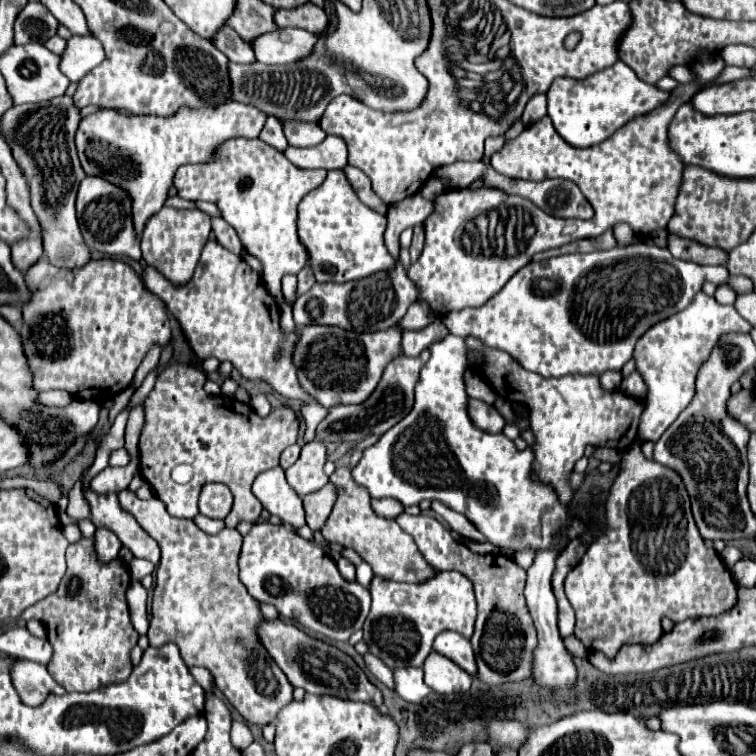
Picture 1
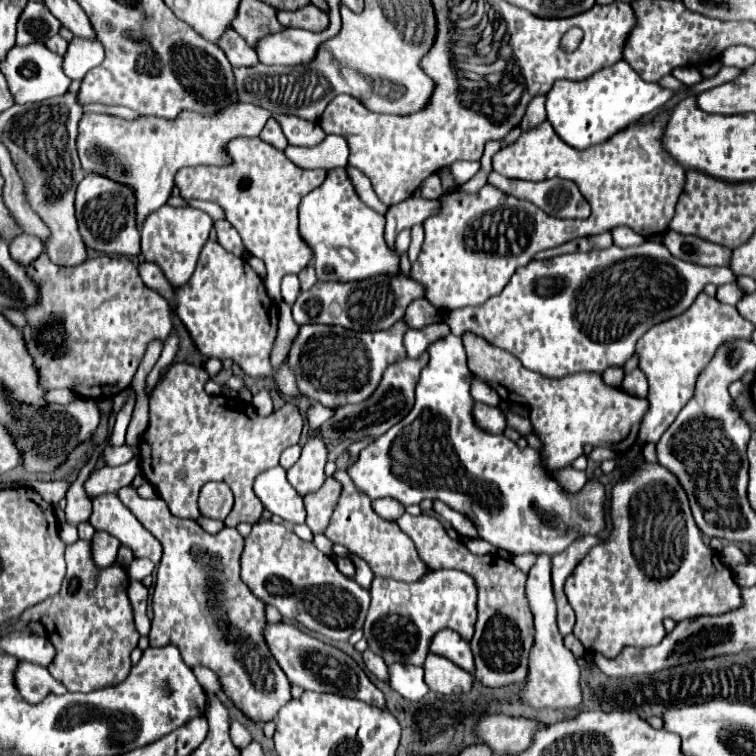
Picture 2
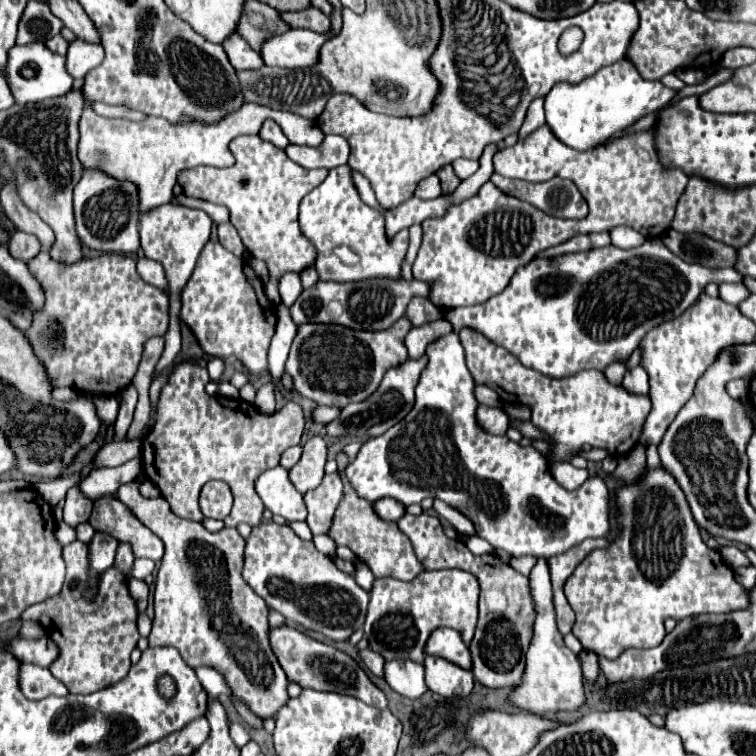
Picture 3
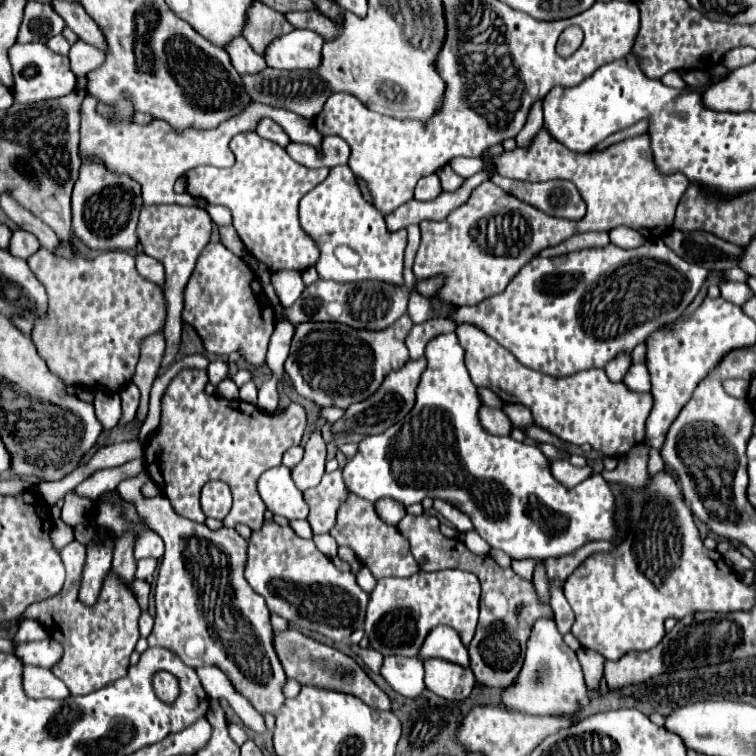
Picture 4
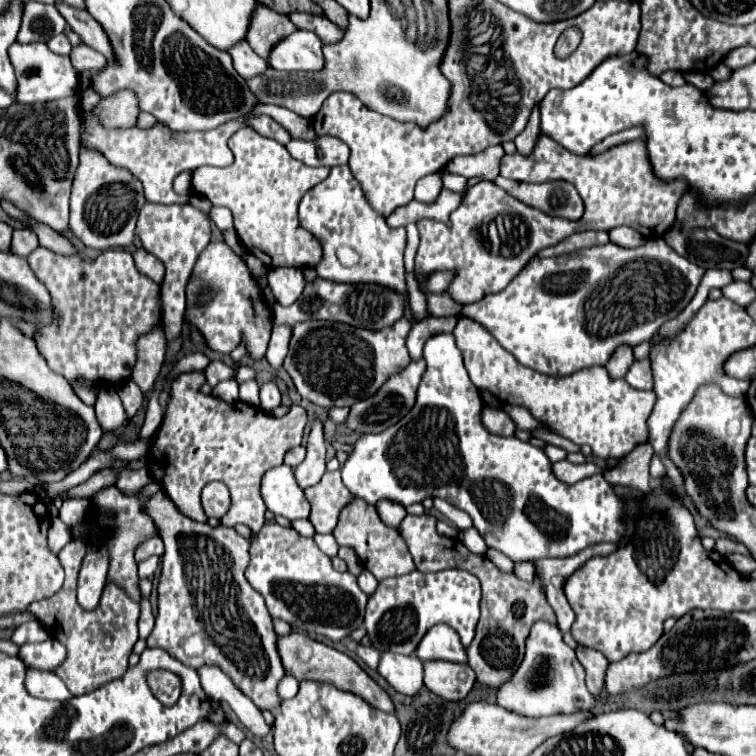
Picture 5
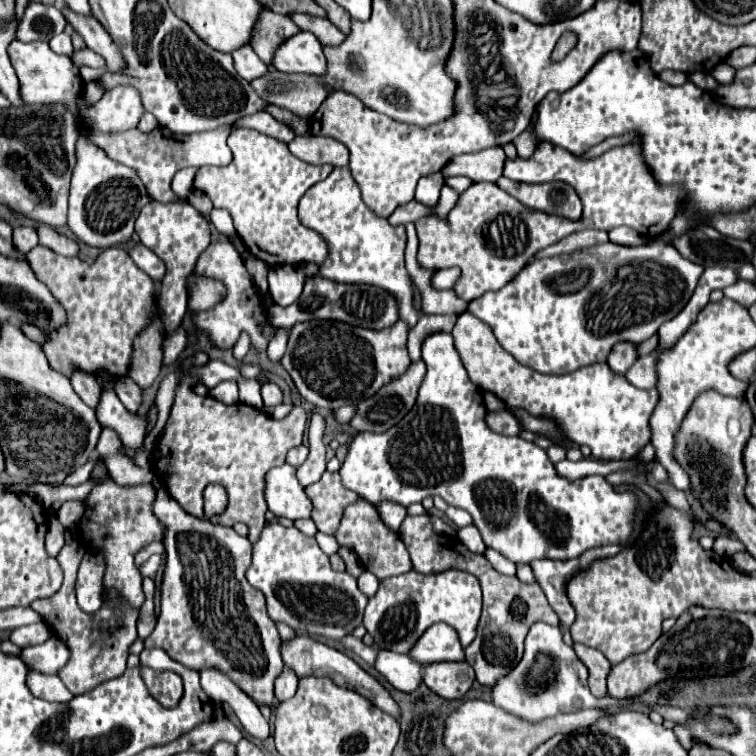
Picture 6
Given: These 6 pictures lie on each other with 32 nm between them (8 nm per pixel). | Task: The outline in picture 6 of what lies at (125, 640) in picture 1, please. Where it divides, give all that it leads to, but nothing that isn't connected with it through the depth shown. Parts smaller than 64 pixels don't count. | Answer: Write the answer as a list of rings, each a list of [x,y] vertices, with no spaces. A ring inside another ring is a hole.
[[[72,540],[68,542],[60,554],[56,556],[62,570],[64,570],[64,584],[62,588],[44,600],[36,600],[30,608],[34,608],[36,612],[42,614],[42,618],[46,620],[46,624],[52,628],[52,632],[68,642],[68,650],[70,650],[70,682],[64,682],[66,688],[72,694],[82,694],[88,692],[92,688],[96,688],[98,684],[118,678],[124,670],[126,670],[126,660],[128,660],[128,650],[132,646],[132,642],[138,638],[136,632],[136,620],[138,620],[138,610],[130,608],[126,602],[122,602],[122,598],[118,596],[116,590],[110,590],[108,596],[102,602],[102,608],[94,614],[88,614],[84,610],[80,610],[80,606],[76,604],[76,572],[80,566],[80,558],[86,554],[86,548],[82,542]]]

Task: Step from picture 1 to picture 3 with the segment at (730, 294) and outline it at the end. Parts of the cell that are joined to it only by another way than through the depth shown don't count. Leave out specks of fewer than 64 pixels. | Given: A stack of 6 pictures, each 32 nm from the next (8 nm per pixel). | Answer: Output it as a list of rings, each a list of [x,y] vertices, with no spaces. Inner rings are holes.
[[[720,284],[718,298],[722,298],[728,304],[740,304],[744,298],[748,298],[748,290],[744,284]]]

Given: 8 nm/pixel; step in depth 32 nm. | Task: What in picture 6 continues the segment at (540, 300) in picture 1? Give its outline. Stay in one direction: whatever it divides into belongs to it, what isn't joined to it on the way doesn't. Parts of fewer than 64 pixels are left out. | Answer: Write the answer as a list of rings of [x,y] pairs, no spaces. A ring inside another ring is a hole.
[[[652,240],[648,244],[642,244],[642,246],[620,246],[620,244],[614,244],[614,242],[606,242],[606,244],[598,244],[598,246],[590,246],[590,248],[584,248],[584,250],[576,250],[572,254],[566,254],[566,256],[554,256],[554,258],[542,258],[542,260],[532,260],[530,264],[526,264],[522,268],[522,272],[510,280],[506,284],[506,288],[502,288],[500,292],[486,292],[480,300],[474,300],[468,304],[466,312],[474,314],[478,320],[482,320],[484,324],[490,326],[490,330],[494,332],[496,340],[500,342],[500,346],[510,352],[520,364],[536,370],[536,372],[542,372],[542,374],[570,374],[582,366],[590,366],[590,364],[596,364],[596,362],[606,362],[610,350],[614,344],[618,342],[632,342],[632,344],[640,344],[644,340],[648,340],[650,336],[654,336],[658,332],[658,328],[666,322],[666,320],[672,320],[690,300],[696,284],[698,284],[698,278],[702,276],[704,272],[704,266],[700,264],[694,264],[690,260],[686,260],[684,256],[680,256],[680,252],[670,246],[670,244],[664,244],[662,240]]]

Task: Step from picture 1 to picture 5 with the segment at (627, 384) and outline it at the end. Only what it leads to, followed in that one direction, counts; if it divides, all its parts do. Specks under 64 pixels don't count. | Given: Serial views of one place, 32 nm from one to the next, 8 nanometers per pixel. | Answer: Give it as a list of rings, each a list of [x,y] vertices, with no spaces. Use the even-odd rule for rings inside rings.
[[[644,358],[640,362],[634,362],[624,376],[624,380],[636,388],[636,390],[652,390],[652,372],[650,372],[650,360]]]

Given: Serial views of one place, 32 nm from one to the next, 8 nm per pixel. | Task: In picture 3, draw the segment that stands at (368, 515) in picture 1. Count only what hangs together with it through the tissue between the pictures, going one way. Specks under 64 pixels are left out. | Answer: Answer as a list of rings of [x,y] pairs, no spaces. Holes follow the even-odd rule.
[[[340,474],[340,478],[344,482],[344,496],[334,512],[334,520],[332,520],[332,526],[328,530],[328,536],[340,546],[348,546],[360,560],[364,560],[370,566],[370,570],[376,578],[390,576],[390,578],[404,580],[404,582],[414,580],[424,570],[424,566],[416,558],[416,554],[412,550],[412,542],[408,540],[408,536],[404,536],[394,522],[382,520],[372,510],[370,502],[356,494],[356,490],[350,486],[350,482],[344,474]]]

